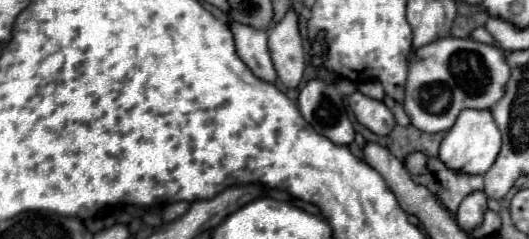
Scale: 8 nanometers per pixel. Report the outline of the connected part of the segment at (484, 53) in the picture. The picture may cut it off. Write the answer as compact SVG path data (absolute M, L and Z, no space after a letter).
M445 36L411 52L403 106L411 124L421 132L445 132L463 108L493 108L503 96L507 80L509 66L501 48Z

